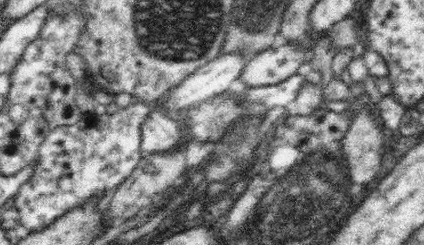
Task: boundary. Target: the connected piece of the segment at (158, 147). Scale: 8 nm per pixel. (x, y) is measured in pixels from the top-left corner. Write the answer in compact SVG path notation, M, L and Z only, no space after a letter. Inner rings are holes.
M155 112L141 127L140 149L143 153L167 154L181 141L179 124Z

